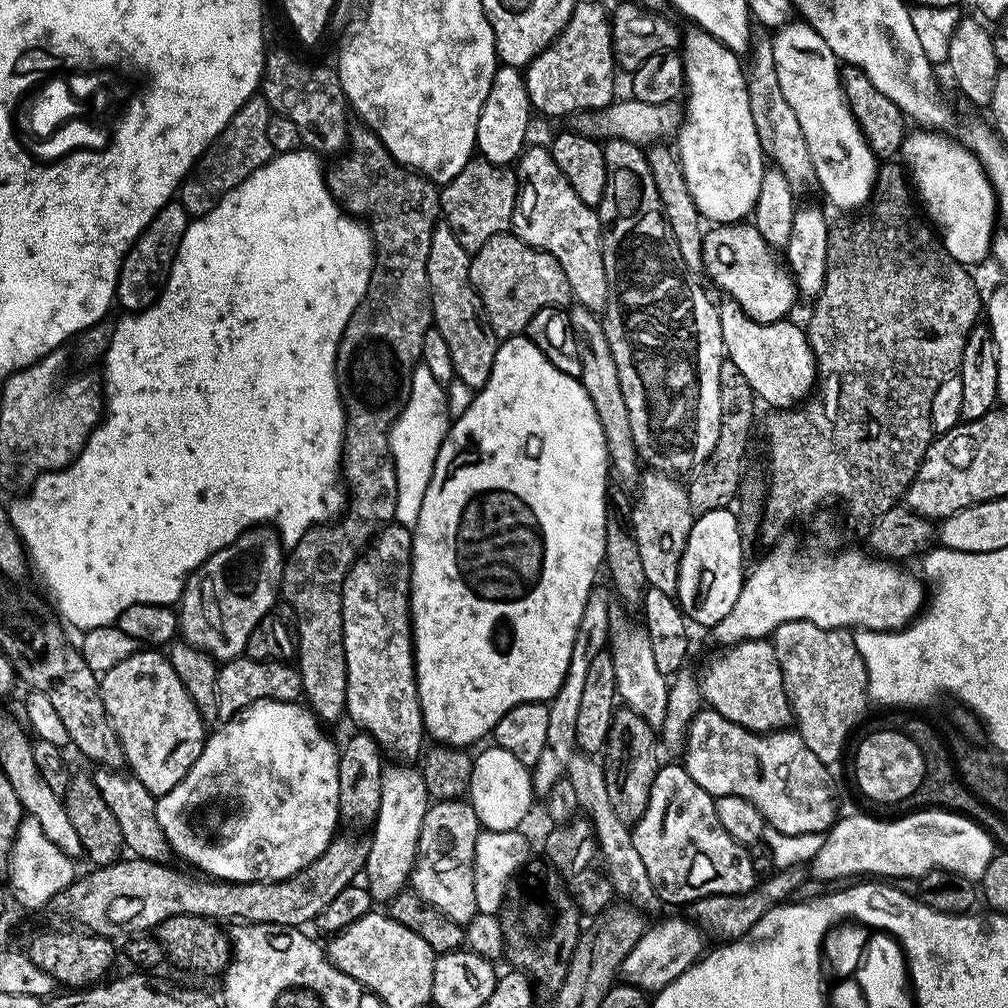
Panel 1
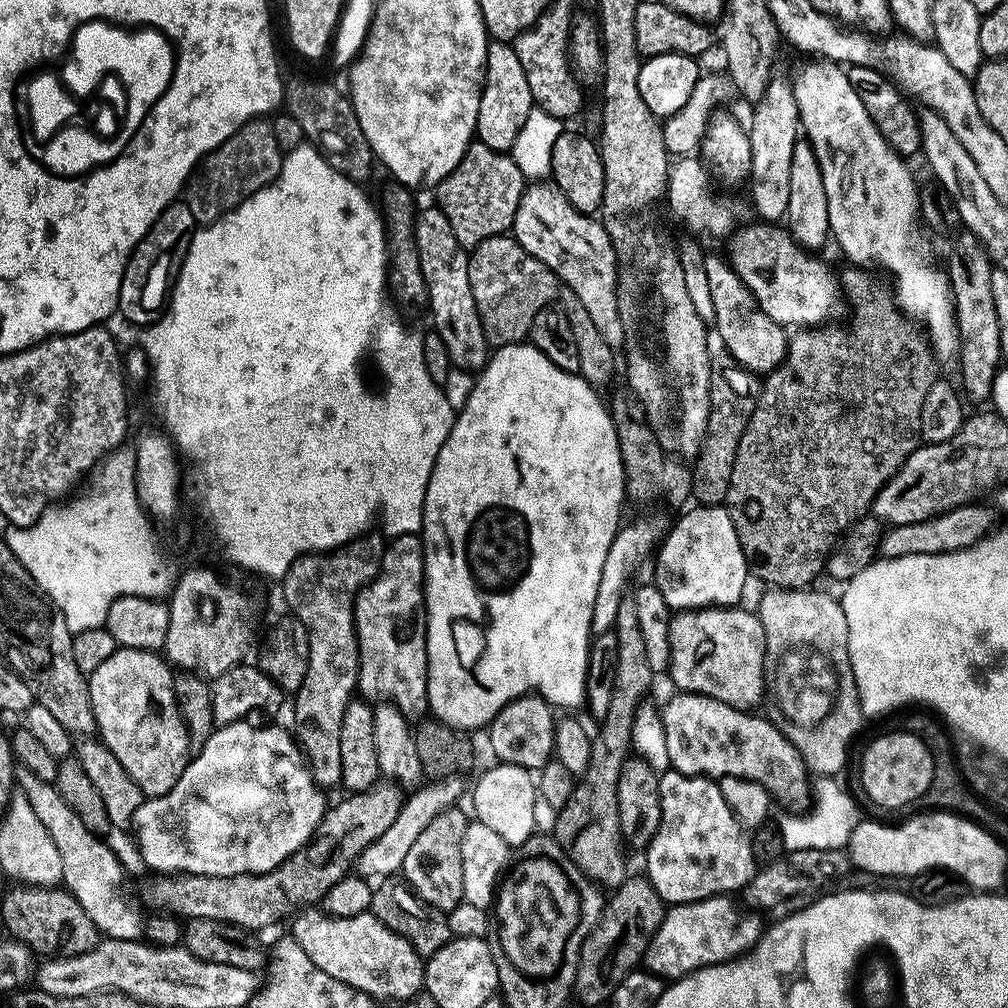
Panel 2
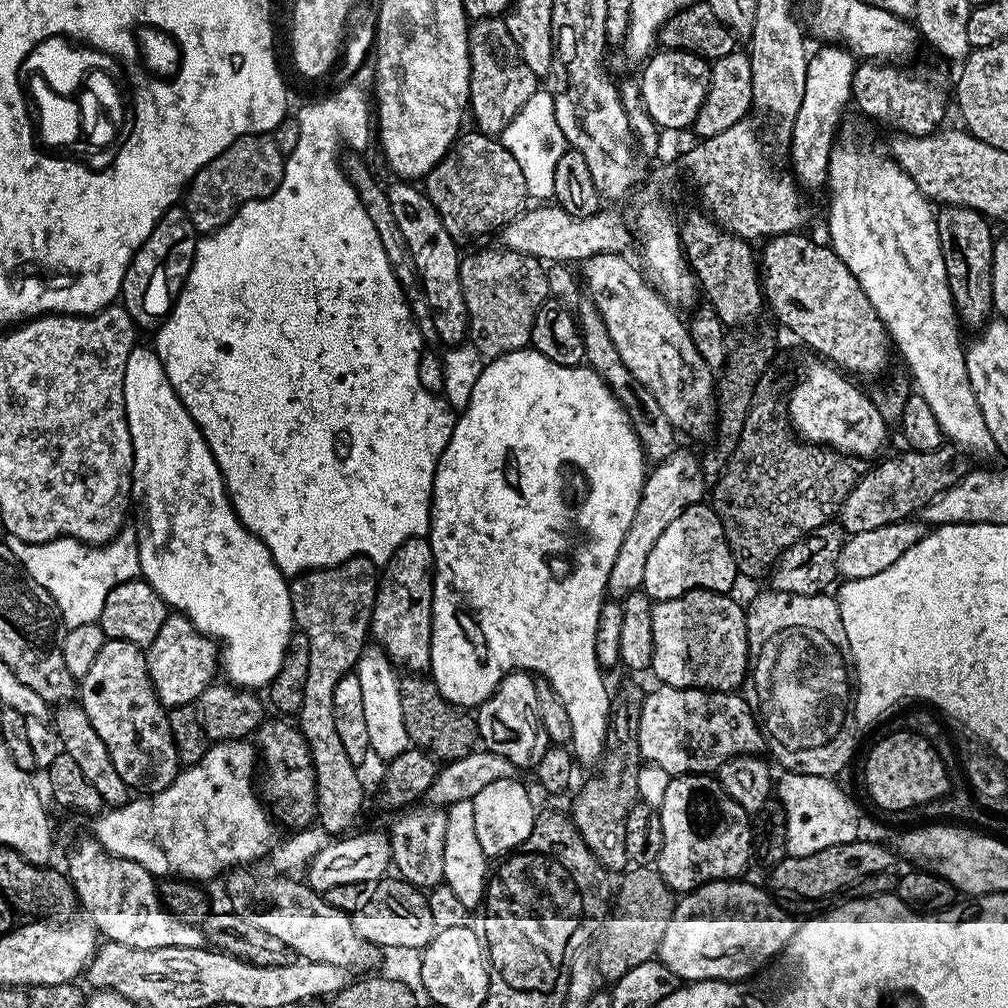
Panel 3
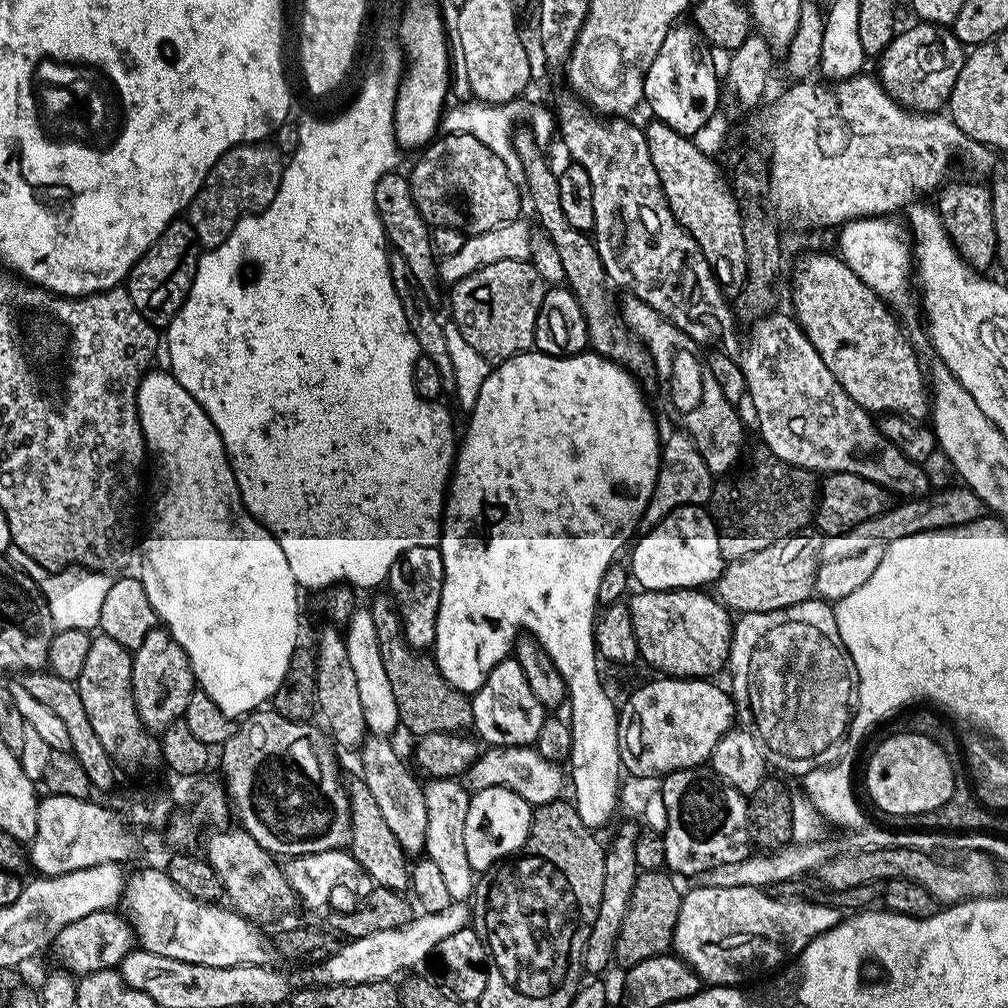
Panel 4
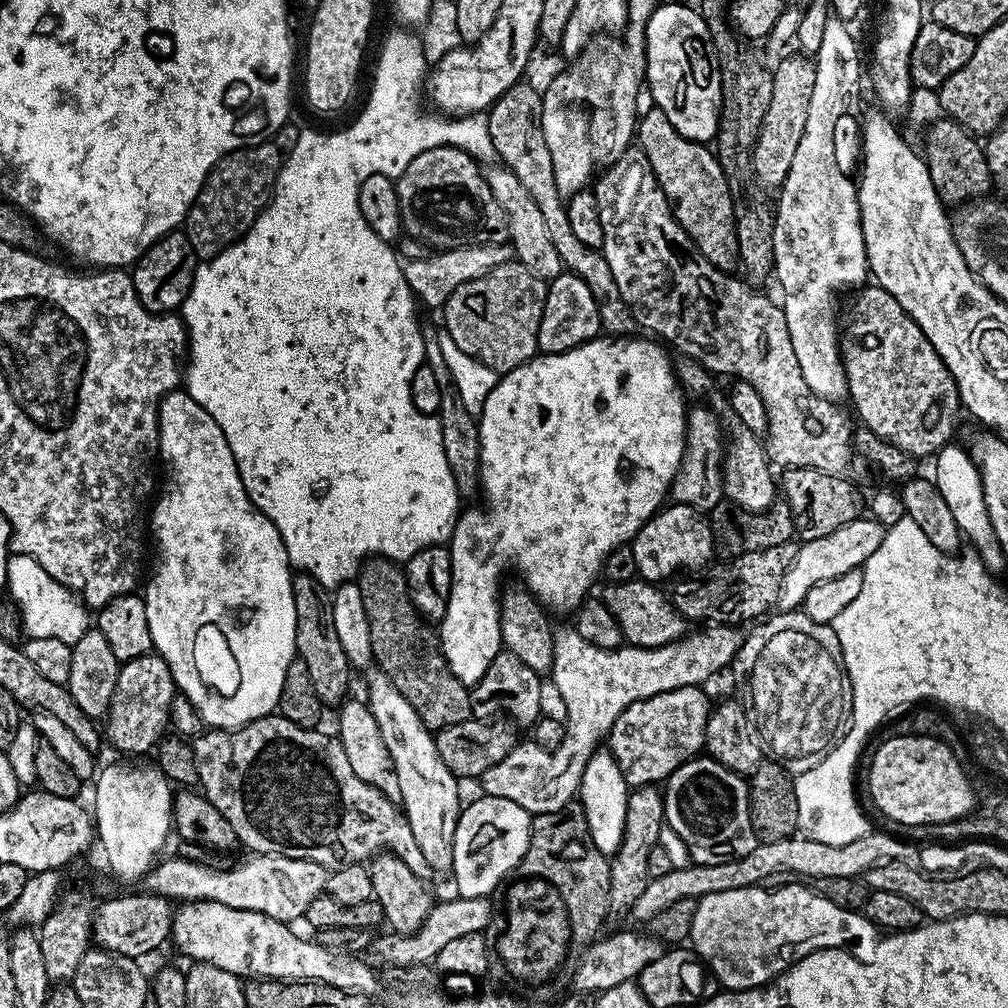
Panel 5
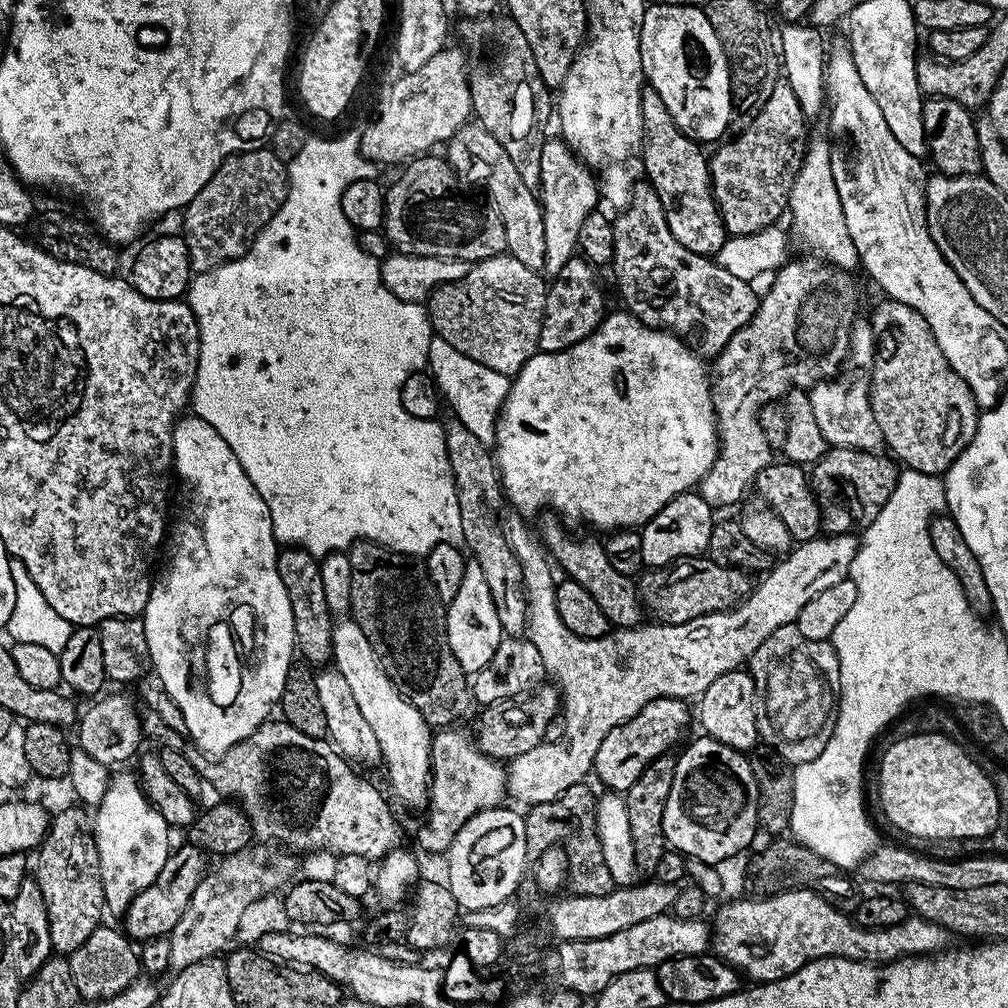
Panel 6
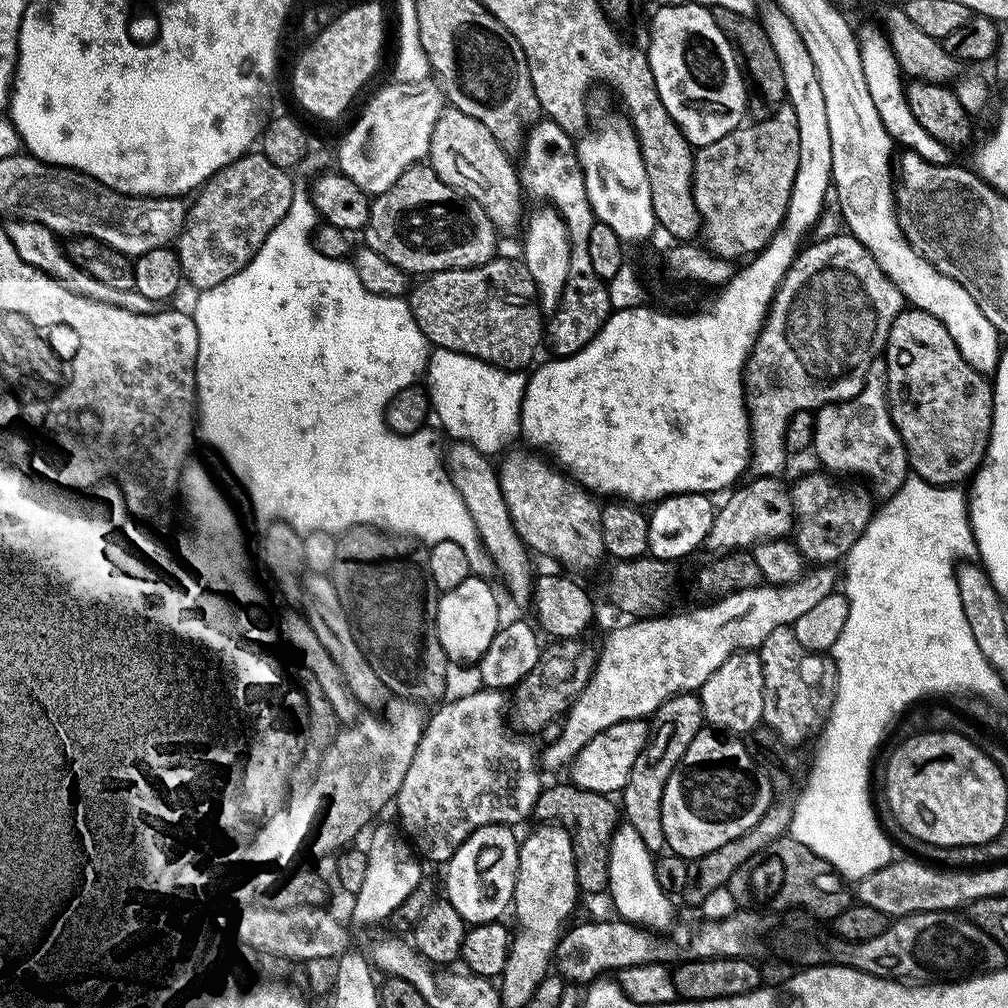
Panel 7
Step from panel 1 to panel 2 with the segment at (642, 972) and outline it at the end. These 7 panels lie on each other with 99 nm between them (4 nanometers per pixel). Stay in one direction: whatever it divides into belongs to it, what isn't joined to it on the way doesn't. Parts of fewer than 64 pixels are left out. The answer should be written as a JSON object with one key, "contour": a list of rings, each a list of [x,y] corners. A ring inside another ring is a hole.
{"contour":[[[721,894],[705,900],[695,900],[689,904],[671,905],[665,911],[664,921],[658,926],[654,938],[650,938],[650,946],[642,961],[643,967],[661,978],[679,978],[696,971],[698,968],[705,968],[711,964],[724,964],[727,960],[734,960],[738,956],[743,956],[745,952],[749,952],[760,941],[761,913],[749,910],[739,903],[736,905],[732,900],[735,899],[731,895]]]}

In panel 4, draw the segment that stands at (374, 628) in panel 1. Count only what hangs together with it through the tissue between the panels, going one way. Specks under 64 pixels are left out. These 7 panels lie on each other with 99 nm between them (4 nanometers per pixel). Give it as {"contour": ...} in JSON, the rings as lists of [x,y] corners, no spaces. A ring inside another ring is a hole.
{"contour":[[[414,546],[403,552],[394,562],[394,566],[390,566],[386,588],[393,604],[398,606],[404,638],[411,648],[428,650],[435,645],[443,581],[444,567],[439,547]]]}

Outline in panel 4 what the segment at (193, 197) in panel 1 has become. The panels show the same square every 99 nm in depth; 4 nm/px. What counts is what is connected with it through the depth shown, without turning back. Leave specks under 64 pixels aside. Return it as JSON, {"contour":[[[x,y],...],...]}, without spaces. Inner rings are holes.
{"contour":[[[257,142],[231,148],[206,174],[204,185],[186,209],[188,225],[194,230],[201,249],[218,247],[236,228],[242,216],[259,214],[278,194],[285,161],[275,143]]]}

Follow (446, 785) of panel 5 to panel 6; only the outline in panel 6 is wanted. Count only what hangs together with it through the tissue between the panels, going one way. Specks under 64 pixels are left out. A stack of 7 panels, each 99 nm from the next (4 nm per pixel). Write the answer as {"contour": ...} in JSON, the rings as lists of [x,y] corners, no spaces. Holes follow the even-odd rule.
{"contour":[[[351,618],[335,625],[332,630],[331,663],[346,678],[350,690],[354,694],[354,702],[358,702],[358,710],[366,722],[370,722],[370,730],[374,730],[380,747],[380,759],[383,766],[388,767],[388,780],[392,783],[392,792],[408,808],[423,809],[428,802],[428,785],[432,782],[432,737],[433,729],[414,710],[414,706],[386,678],[386,670],[382,670],[380,659],[374,654],[370,642],[366,642],[366,634]]]}

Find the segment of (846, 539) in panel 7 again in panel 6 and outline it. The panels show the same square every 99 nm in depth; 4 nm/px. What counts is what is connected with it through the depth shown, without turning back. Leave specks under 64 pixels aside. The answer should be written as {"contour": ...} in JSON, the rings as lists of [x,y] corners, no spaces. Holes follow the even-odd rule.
{"contour":[[[829,447],[824,455],[811,465],[812,493],[820,504],[822,528],[825,533],[834,536],[856,534],[869,528],[874,518],[878,518],[890,494],[894,494],[894,486],[901,475],[895,459],[880,455],[884,454],[879,451],[863,452],[857,448]],[[832,480],[840,487],[840,496],[844,499],[844,505],[841,508],[832,508]]]}

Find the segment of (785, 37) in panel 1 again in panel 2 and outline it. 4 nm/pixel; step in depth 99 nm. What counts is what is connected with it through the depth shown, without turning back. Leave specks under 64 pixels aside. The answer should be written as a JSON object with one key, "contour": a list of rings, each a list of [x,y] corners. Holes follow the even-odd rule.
{"contour":[[[812,58],[807,61],[796,72],[796,77],[791,77],[790,83],[793,90],[793,96],[797,99],[798,110],[800,111],[799,123],[802,125],[803,135],[808,143],[811,144],[814,154],[817,156],[818,166],[821,168],[822,183],[826,188],[827,205],[829,206],[829,230],[831,239],[838,247],[844,251],[844,256],[848,259],[847,263],[852,266],[859,266],[865,270],[873,270],[872,268],[881,268],[884,272],[892,275],[891,287],[894,289],[894,299],[901,312],[908,317],[909,320],[915,322],[926,333],[931,345],[932,351],[941,361],[948,360],[957,355],[960,351],[960,332],[956,328],[956,310],[952,303],[952,288],[948,285],[948,274],[943,267],[936,265],[936,260],[932,257],[932,244],[928,241],[926,233],[920,229],[920,216],[922,220],[922,208],[920,212],[920,196],[916,193],[916,184],[912,181],[912,176],[908,173],[905,161],[895,150],[886,142],[886,138],[882,138],[882,134],[878,130],[878,126],[874,126],[874,122],[870,118],[870,114],[866,110],[866,106],[862,106],[862,98],[858,98],[858,94],[854,90],[854,86],[850,86],[850,78],[847,71],[835,60],[826,60],[823,58]]]}

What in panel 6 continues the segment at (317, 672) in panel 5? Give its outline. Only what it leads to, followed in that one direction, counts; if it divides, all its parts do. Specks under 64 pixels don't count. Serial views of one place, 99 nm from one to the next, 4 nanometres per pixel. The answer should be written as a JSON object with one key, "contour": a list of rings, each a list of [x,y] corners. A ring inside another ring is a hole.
{"contour":[[[284,546],[279,549],[276,565],[278,578],[282,578],[282,586],[286,586],[286,594],[290,598],[290,610],[294,610],[294,634],[299,659],[309,666],[327,665],[332,658],[334,614],[326,606],[320,560],[301,548]]]}

